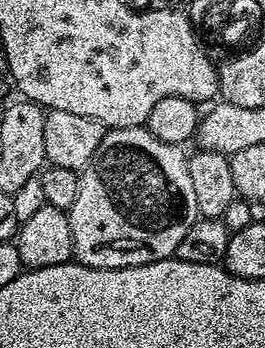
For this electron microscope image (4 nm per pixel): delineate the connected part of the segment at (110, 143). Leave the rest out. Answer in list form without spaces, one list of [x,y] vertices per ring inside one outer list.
[[[146,127],[107,129],[104,132],[101,147],[97,147],[91,162],[79,173],[77,199],[73,199],[73,207],[66,210],[69,227],[73,231],[73,247],[75,248],[73,257],[78,264],[88,265],[94,269],[124,269],[125,267],[137,267],[138,265],[166,261],[175,257],[177,243],[181,243],[181,239],[185,239],[185,231],[189,231],[189,227],[193,227],[193,223],[200,218],[197,195],[193,191],[193,182],[189,179],[188,154],[183,152],[184,150],[180,146],[163,143],[161,139],[157,139],[157,135],[153,135]]]

